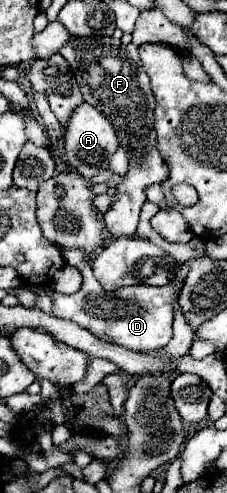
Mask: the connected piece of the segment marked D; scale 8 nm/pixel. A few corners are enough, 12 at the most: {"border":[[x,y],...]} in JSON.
{"border":[[81,248],[83,286],[53,314],[101,340],[153,352],[171,338],[173,286],[103,290]]}

